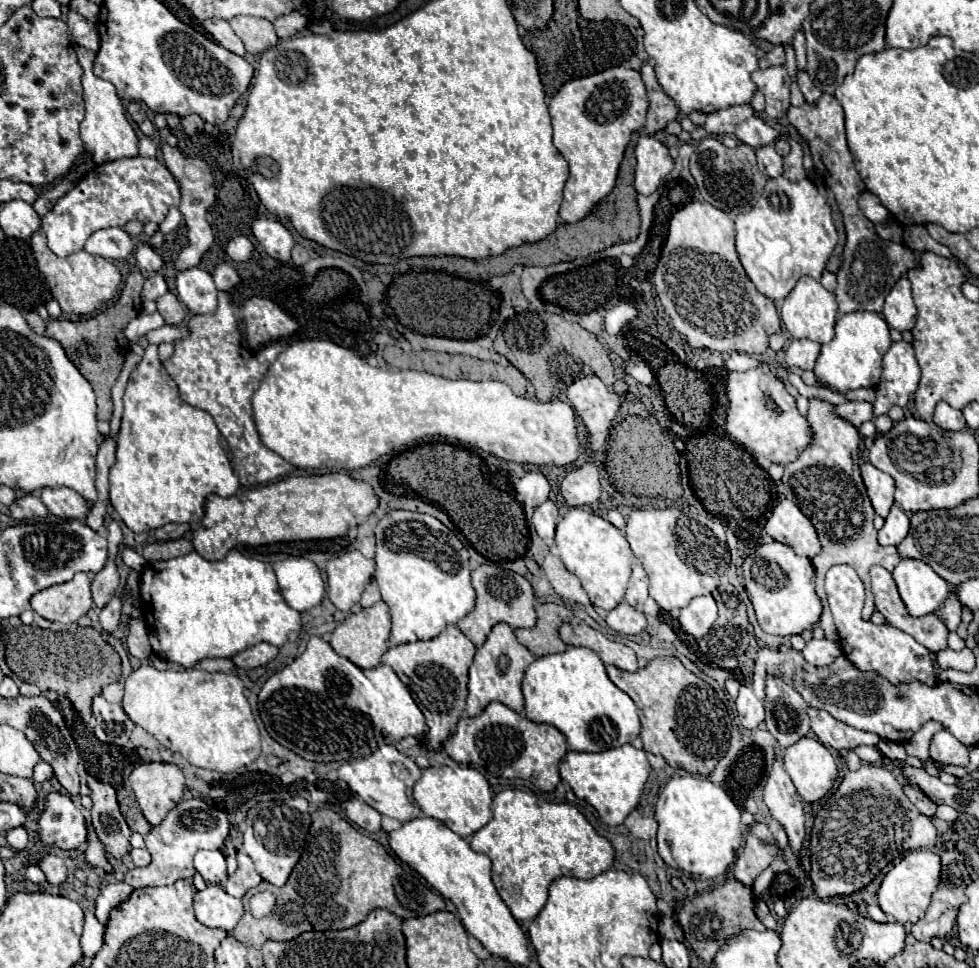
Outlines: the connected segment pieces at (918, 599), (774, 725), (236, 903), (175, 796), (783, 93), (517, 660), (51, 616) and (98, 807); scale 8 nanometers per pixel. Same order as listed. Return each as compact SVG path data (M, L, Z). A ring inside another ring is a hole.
M904 557L894 569L894 581L902 601L914 617L936 611L952 591L950 585L920 559Z
M776 675L766 677L766 727L772 733L772 737L776 739L778 747L786 749L792 743L796 743L798 739L808 735L810 719L808 719L806 711L808 711L808 705L804 703L800 693L792 685L788 685L782 677L776 677Z
M208 885L204 891L196 893L194 911L202 925L232 931L240 921L244 907L240 899L228 895L220 885Z
M140 763L130 773L130 783L150 825L160 825L184 793L184 775L172 763Z
M768 67L752 73L752 81L766 97L766 115L782 117L790 107L790 77L784 67Z
M506 623L494 625L486 643L482 647L478 647L474 661L470 665L470 683L468 683L470 693L468 693L468 701L466 701L466 713L470 717L480 715L486 709L486 705L492 701L500 701L500 703L508 705L512 711L522 713L524 711L524 697L520 691L520 683L522 683L526 667L532 661L534 661L534 655L522 643L518 643L514 631ZM502 655L504 655L504 663L506 663L504 671L498 665Z
M76 573L72 581L34 593L30 605L48 621L74 623L94 607L90 595L90 577L86 573Z
M88 777L88 785L92 789L92 825L96 829L98 839L104 843L106 853L116 859L122 859L130 849L130 827L126 825L118 801L116 791L110 785L104 785L92 777Z

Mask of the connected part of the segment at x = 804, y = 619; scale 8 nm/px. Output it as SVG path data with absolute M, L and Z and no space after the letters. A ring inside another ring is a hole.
M774 541L762 547L762 553L754 551L744 561L744 589L752 601L762 631L770 635L800 635L804 629L812 629L820 615L822 603L814 591L814 567L808 557L800 557L794 549Z

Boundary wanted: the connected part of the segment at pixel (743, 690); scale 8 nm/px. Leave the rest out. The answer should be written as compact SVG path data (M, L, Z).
M746 685L740 687L738 699L736 699L736 709L738 709L740 725L746 729L756 729L764 721L764 705L754 695L754 691Z

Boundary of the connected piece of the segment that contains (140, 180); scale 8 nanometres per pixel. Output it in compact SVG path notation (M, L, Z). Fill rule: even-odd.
M118 159L96 165L86 173L82 181L42 217L42 231L46 233L48 247L58 257L66 257L80 251L86 239L98 229L124 227L132 219L142 223L162 223L172 205L180 205L180 189L170 171L158 159Z

